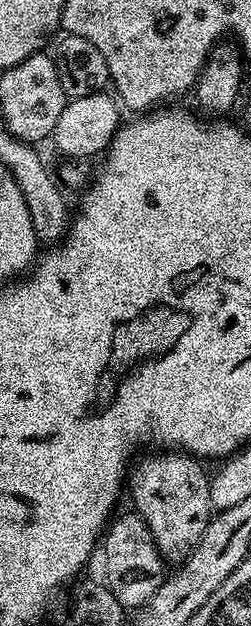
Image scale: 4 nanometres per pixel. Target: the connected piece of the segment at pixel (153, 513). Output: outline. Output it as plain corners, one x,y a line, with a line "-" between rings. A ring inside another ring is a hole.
163,451
160,454
160,457
147,457
144,461
136,460
130,466
129,493
131,489
134,512
148,525
160,556
168,562
182,563
211,522
211,482
200,458
182,451

